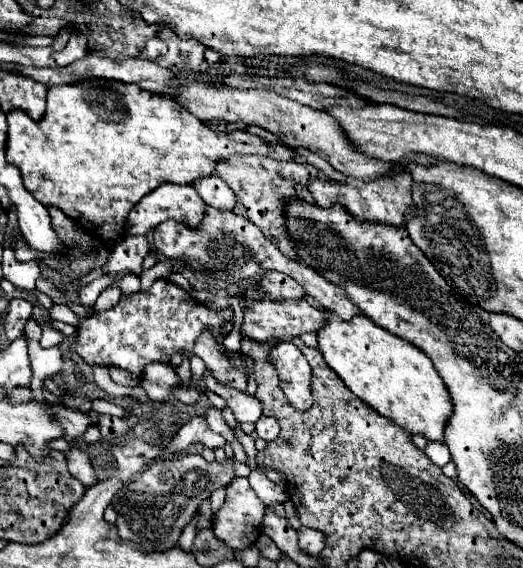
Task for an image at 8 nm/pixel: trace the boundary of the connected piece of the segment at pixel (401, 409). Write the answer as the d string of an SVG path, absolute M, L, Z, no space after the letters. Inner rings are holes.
M323 310L327 320L317 330L319 350L345 382L345 386L379 414L391 418L407 432L421 432L427 440L443 440L445 420L451 414L451 400L443 380L437 376L431 360L407 340L391 336L381 326L373 324L367 316L353 316L349 322L341 320L335 312Z

